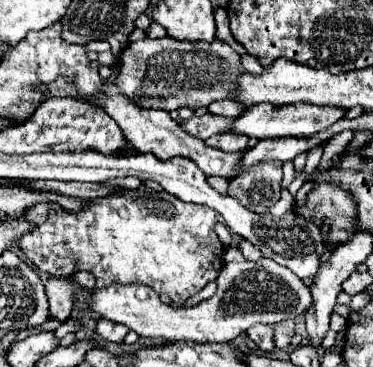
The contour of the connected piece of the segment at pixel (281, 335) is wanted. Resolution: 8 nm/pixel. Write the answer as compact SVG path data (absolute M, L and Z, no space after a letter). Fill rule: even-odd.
M283 320L283 324L273 326L273 340L277 348L287 348L291 338L295 334L295 322L293 320Z

